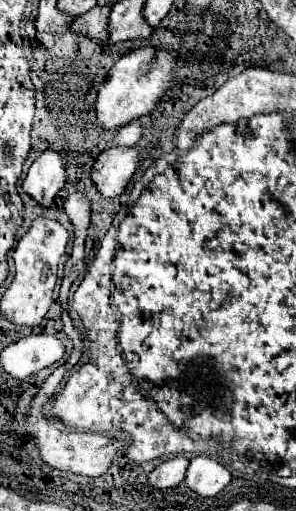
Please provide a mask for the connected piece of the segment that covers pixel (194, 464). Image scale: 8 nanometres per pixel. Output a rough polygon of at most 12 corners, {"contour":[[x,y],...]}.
{"contour":[[208,456],[190,460],[186,484],[194,492],[222,492],[232,474]]}

